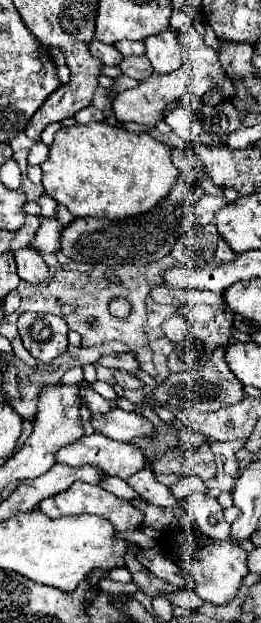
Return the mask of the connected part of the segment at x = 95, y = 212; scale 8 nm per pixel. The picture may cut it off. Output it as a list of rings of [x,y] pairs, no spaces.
[[[103,122],[93,124],[75,124],[71,128],[61,128],[55,134],[49,158],[41,164],[43,170],[43,188],[45,194],[67,206],[69,212],[77,218],[95,216],[121,220],[127,216],[137,216],[151,210],[175,184],[177,168],[171,162],[171,148],[155,140],[149,134],[133,134],[125,128],[115,128]]]

